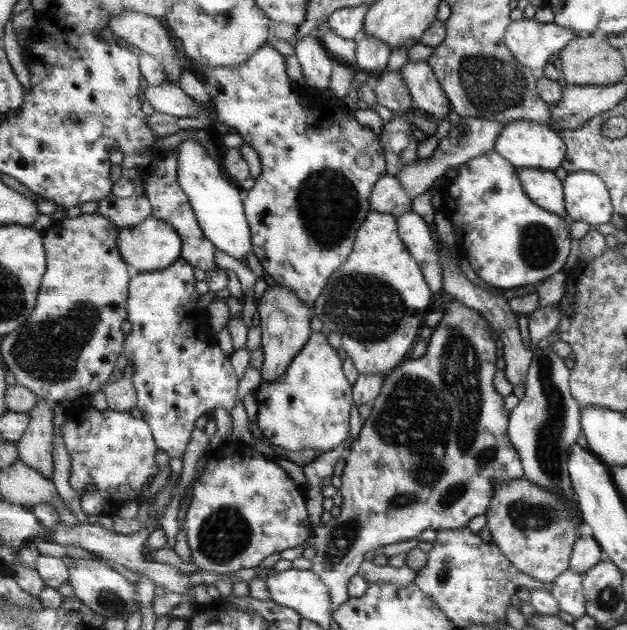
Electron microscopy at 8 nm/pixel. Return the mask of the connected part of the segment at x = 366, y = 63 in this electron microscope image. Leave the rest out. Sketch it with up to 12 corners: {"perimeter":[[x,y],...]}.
{"perimeter":[[358,37],[358,70],[377,77],[386,71],[391,48],[377,38]]}

